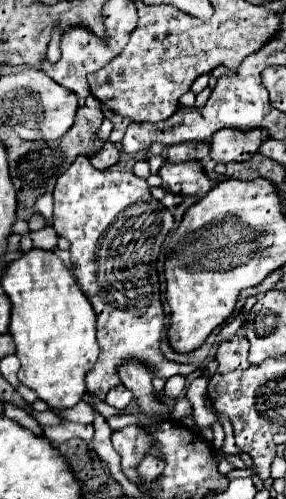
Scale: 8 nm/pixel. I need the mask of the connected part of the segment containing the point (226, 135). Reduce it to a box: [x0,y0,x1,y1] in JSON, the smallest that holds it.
[211,129,263,163]

